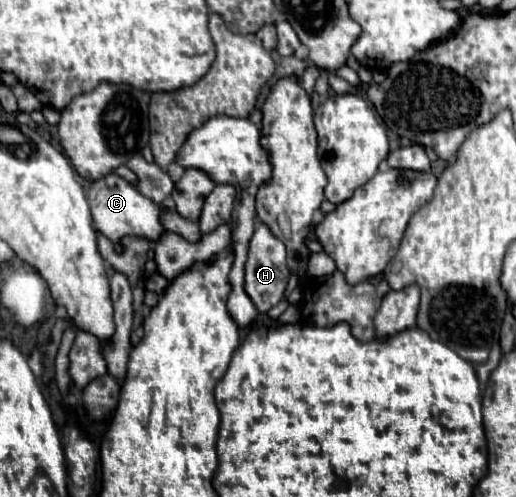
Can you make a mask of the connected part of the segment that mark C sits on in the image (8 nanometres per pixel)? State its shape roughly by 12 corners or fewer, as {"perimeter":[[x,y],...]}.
{"perimeter":[[117,173],[87,193],[93,225],[117,243],[165,233],[157,205]]}

